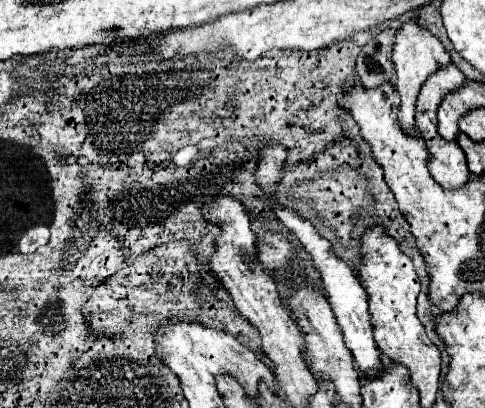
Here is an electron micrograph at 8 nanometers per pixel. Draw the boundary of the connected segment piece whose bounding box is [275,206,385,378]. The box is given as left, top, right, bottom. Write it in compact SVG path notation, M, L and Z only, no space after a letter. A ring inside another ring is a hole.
M275 206L275 214L301 240L305 250L311 254L311 258L315 262L315 268L319 268L321 278L323 278L323 288L327 292L327 300L333 308L337 324L343 330L345 344L351 350L351 354L357 362L357 368L363 372L363 376L377 378L385 368L383 368L383 362L379 358L379 348L375 346L375 340L373 340L373 324L371 324L371 312L369 312L369 304L367 304L367 292L361 286L359 278L355 276L355 272L343 260L339 260L331 252L331 242L325 240L323 236L319 236L309 220L303 220L297 212L287 210L287 208L279 208L279 206Z

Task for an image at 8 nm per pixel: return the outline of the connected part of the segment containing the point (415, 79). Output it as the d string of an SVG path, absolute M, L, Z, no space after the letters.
M407 22L407 24L403 24L401 30L397 30L397 38L393 44L393 64L397 70L395 88L401 96L399 120L407 134L419 136L417 124L415 124L415 108L417 108L417 96L419 96L421 84L425 84L425 80L429 76L433 76L433 72L437 72L437 68L447 68L451 64L451 58L449 58L447 50L443 48L443 44L431 32L427 32L425 28L419 28L415 22Z

